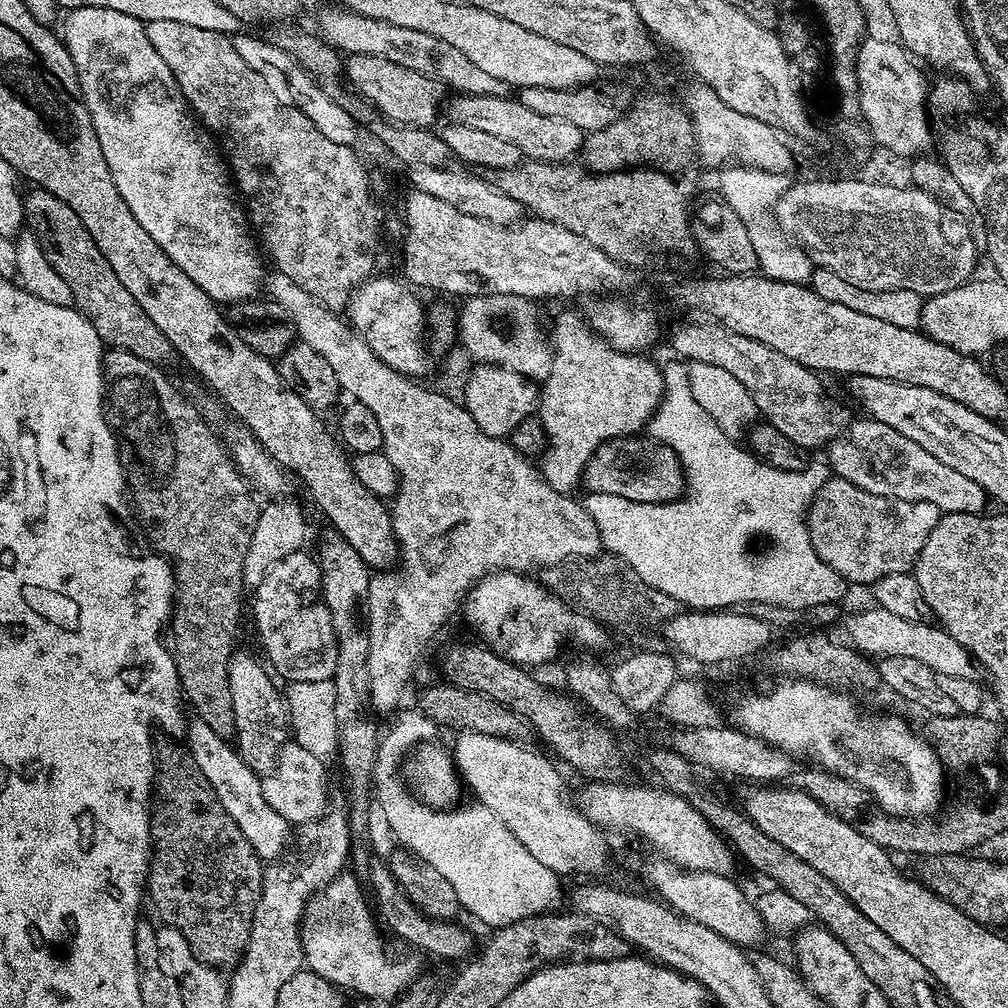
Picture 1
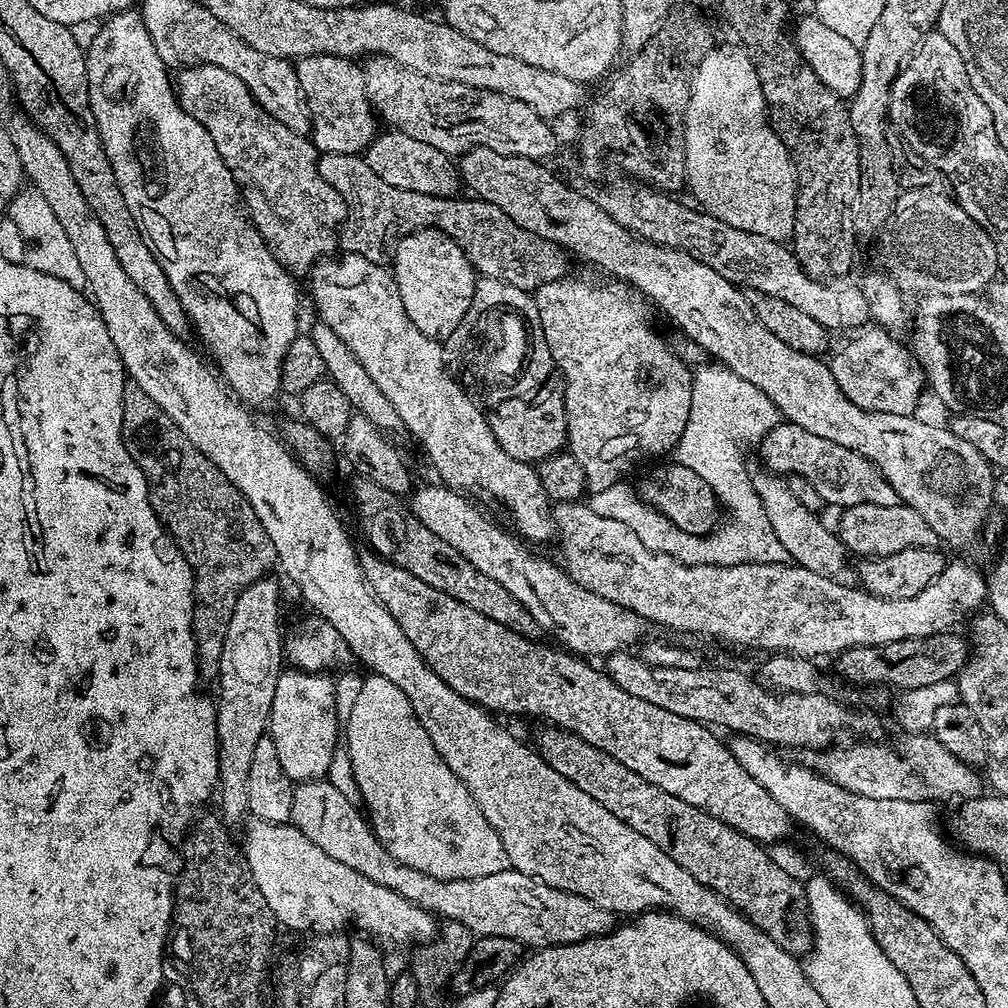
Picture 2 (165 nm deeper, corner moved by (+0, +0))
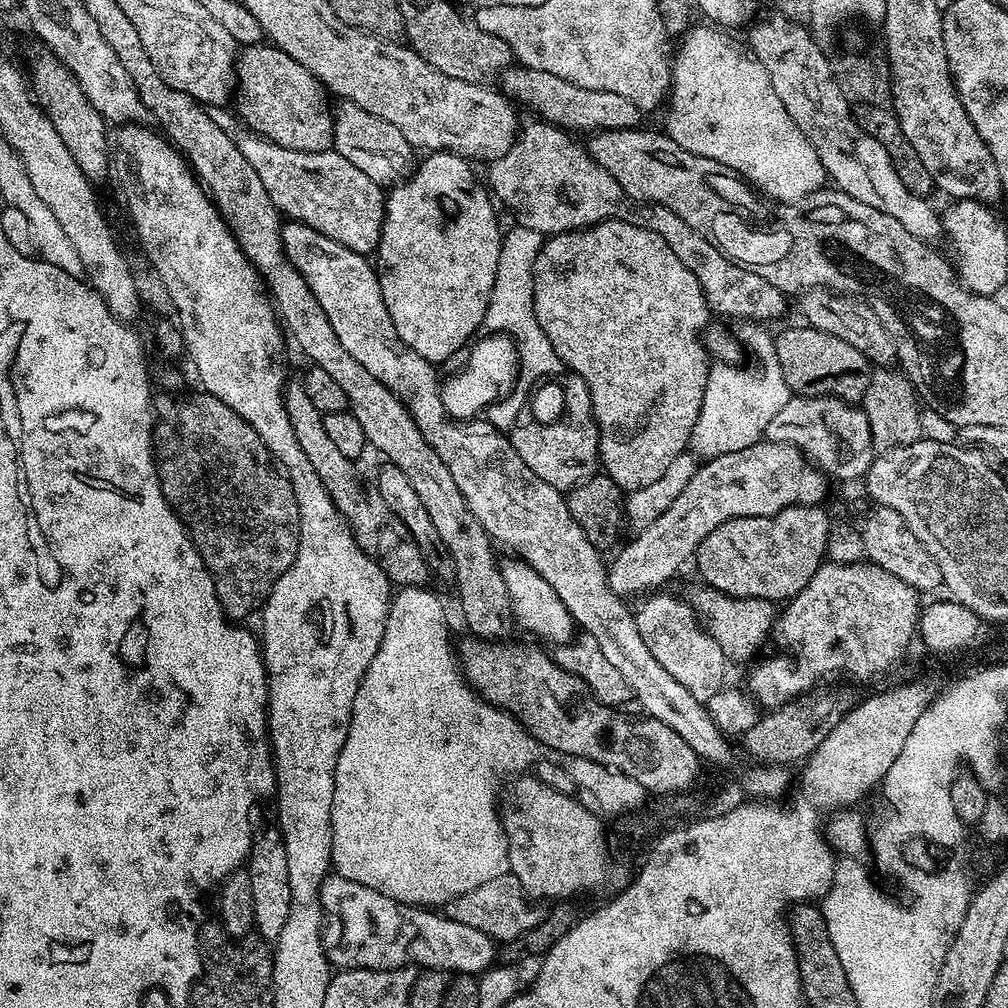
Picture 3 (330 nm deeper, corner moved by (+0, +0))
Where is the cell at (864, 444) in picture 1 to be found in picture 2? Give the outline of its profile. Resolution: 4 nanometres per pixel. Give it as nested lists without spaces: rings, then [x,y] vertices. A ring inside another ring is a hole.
[[[787,422],[767,429],[763,436],[764,441],[760,444],[763,467],[772,473],[806,478],[818,490],[825,505],[837,504],[837,509],[843,510],[859,504],[894,506],[901,503],[894,486],[882,478],[879,470],[865,456],[854,450],[846,450],[846,446],[838,446],[838,442],[830,442],[830,438],[818,438],[818,434],[810,434],[810,430],[802,430],[802,426]]]

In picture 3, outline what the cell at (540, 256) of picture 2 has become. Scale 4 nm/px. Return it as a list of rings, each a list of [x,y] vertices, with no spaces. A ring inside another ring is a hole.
[[[224,106],[213,107],[214,122],[230,134],[234,146],[242,150],[242,158],[254,166],[258,178],[262,178],[262,186],[266,186],[266,194],[270,194],[270,202],[274,202],[281,214],[301,224],[309,224],[343,248],[361,254],[375,253],[384,225],[386,192],[381,185],[366,178],[358,166],[346,162],[346,158],[335,150],[299,152],[283,148],[263,136],[257,136],[228,110]]]

